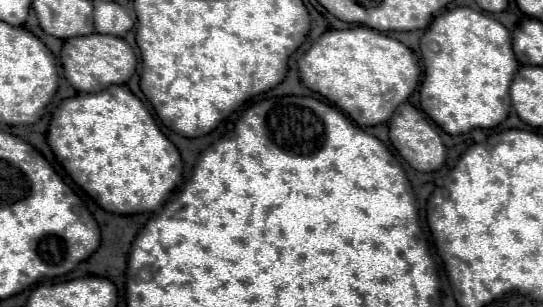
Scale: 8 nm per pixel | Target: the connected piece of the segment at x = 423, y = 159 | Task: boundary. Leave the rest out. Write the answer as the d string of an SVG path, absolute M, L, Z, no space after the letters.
M402 103L390 119L390 141L416 171L438 171L446 149L438 131L410 103Z

